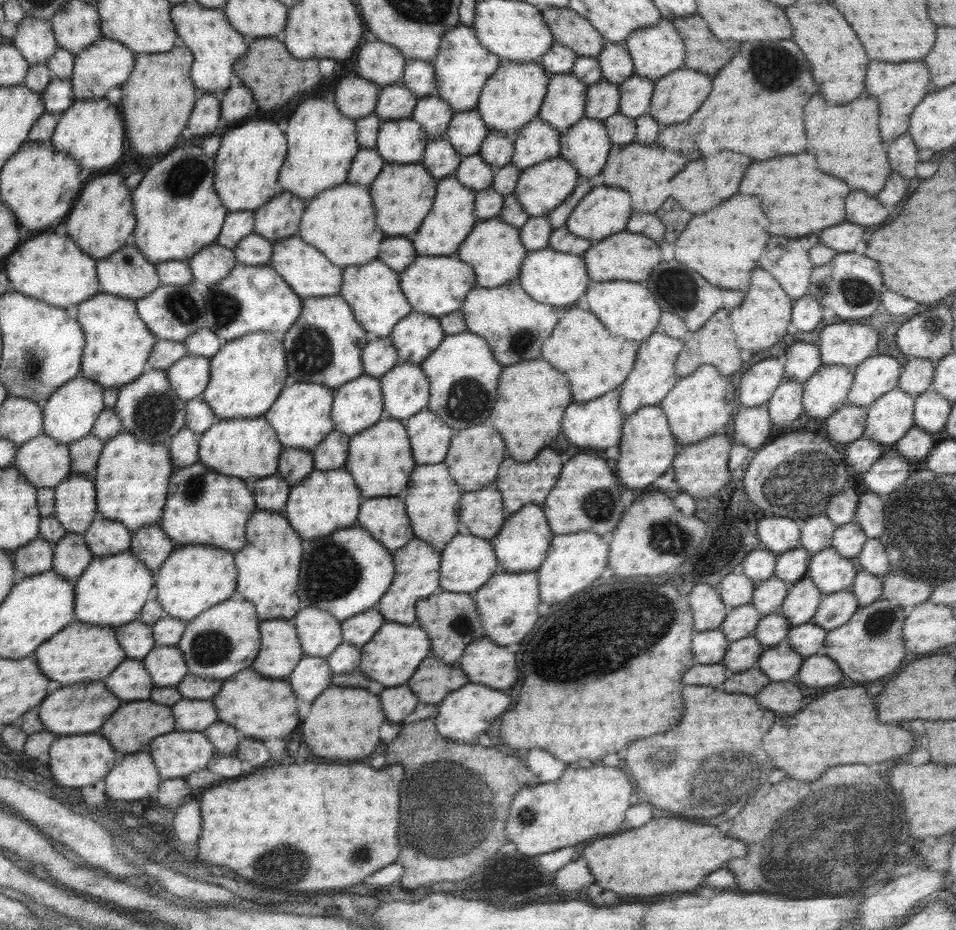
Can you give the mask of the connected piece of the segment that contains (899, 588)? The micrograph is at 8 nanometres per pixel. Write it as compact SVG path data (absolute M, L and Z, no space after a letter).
M888 573L882 579L883 593L881 598L906 610L928 601L934 587L920 579L911 577L910 574Z

